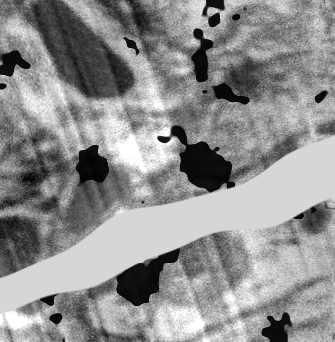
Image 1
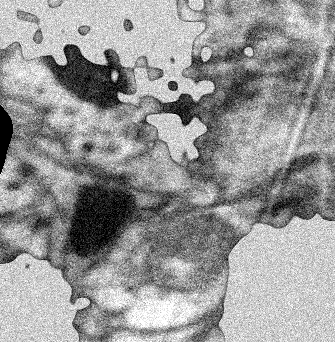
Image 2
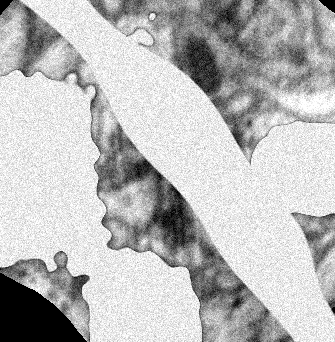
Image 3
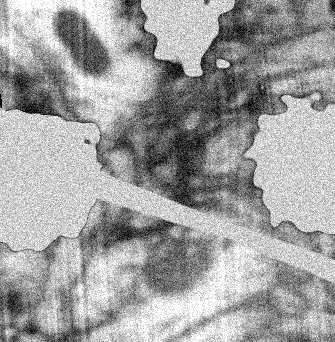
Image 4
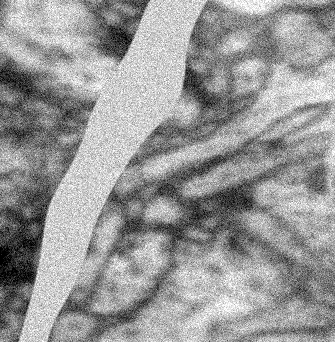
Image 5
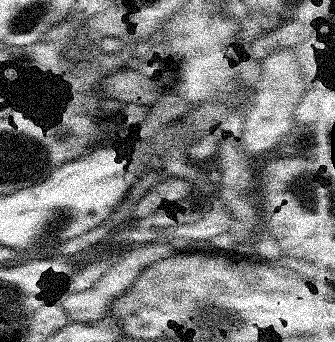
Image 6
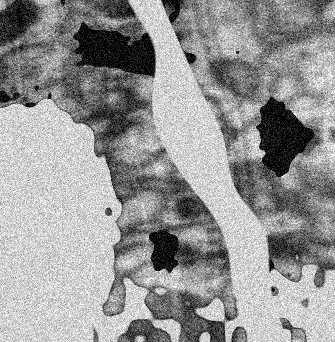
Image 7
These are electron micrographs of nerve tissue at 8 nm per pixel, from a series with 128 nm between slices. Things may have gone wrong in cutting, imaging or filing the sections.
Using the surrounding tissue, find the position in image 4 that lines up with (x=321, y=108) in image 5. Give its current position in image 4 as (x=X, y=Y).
(x=311, y=77)

